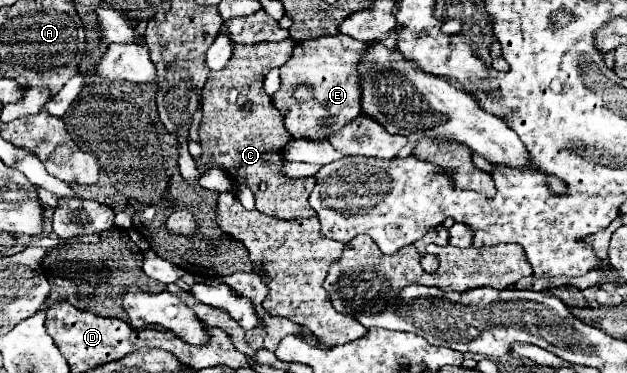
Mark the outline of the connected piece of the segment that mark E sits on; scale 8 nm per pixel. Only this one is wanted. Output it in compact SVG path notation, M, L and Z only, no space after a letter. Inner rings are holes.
M326 36L326 38L318 38L318 40L304 40L298 42L294 48L294 54L290 56L290 60L280 68L280 90L272 96L272 104L276 110L280 110L280 114L284 116L284 124L290 130L290 134L294 134L294 138L328 138L330 130L340 130L344 126L344 122L350 122L352 118L356 118L360 114L360 104L362 104L362 76L358 72L358 66L366 54L366 50L370 50L368 42L356 40L352 36ZM298 84L310 84L314 88L314 98L308 102L298 102L292 96L294 86Z

